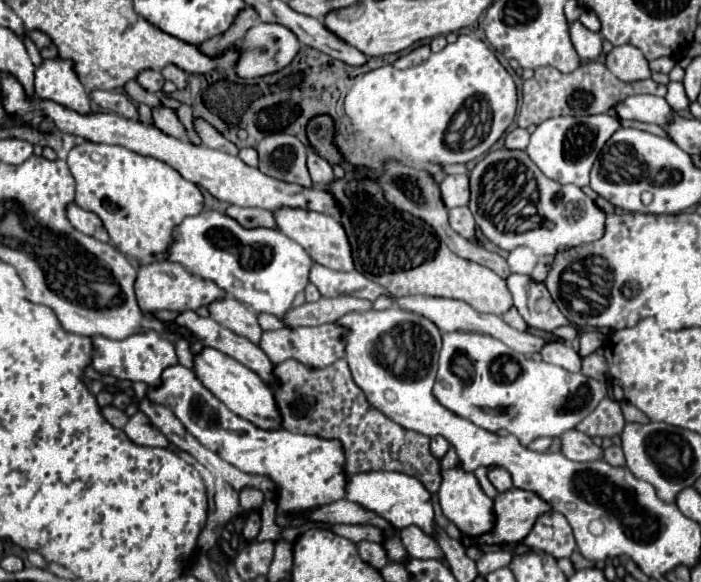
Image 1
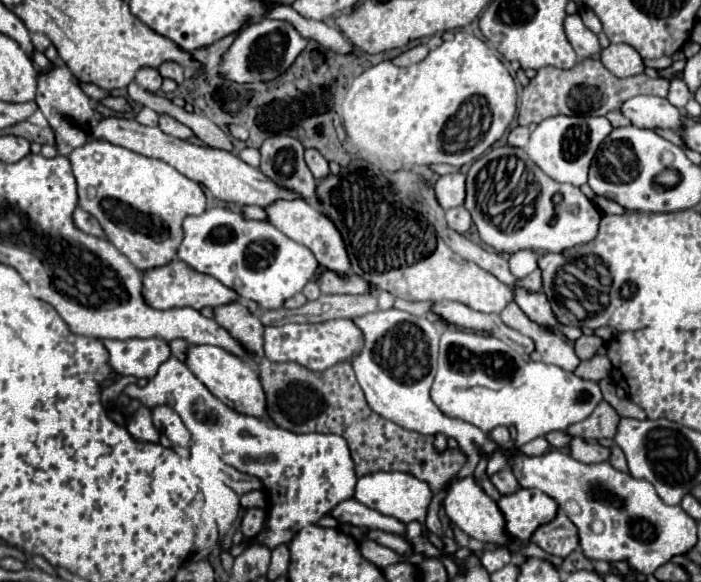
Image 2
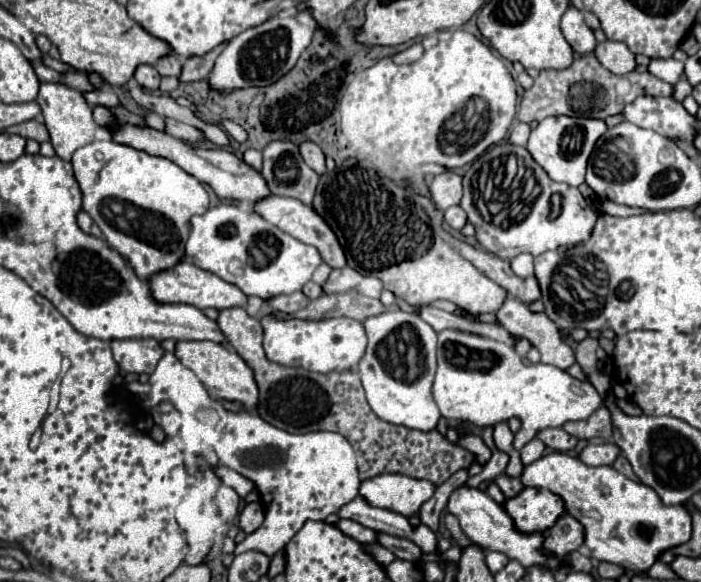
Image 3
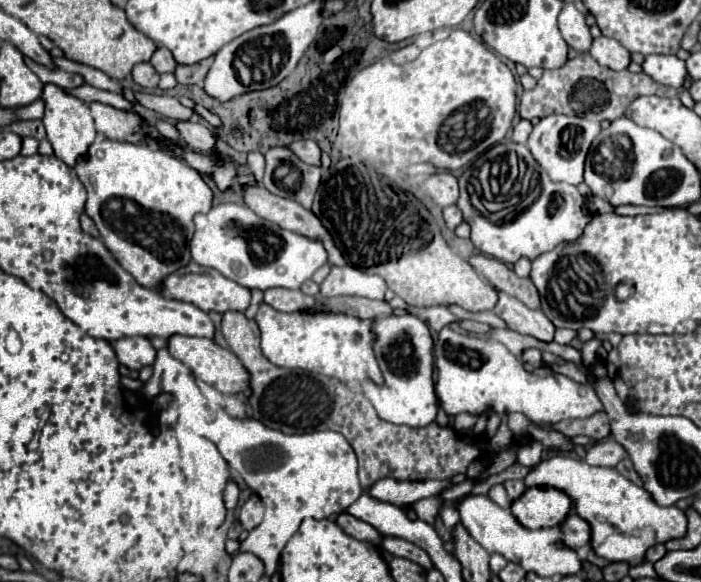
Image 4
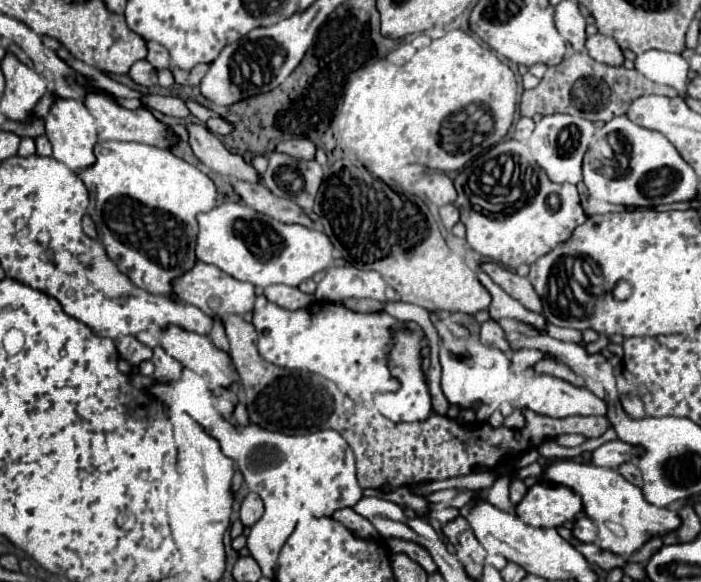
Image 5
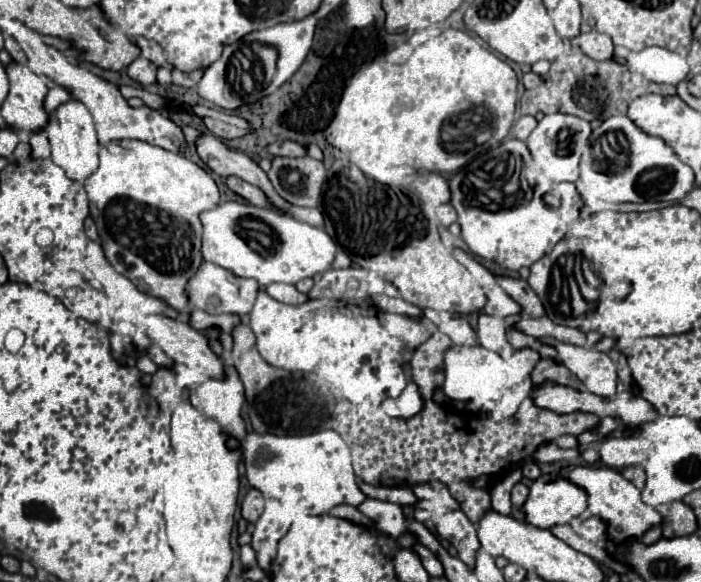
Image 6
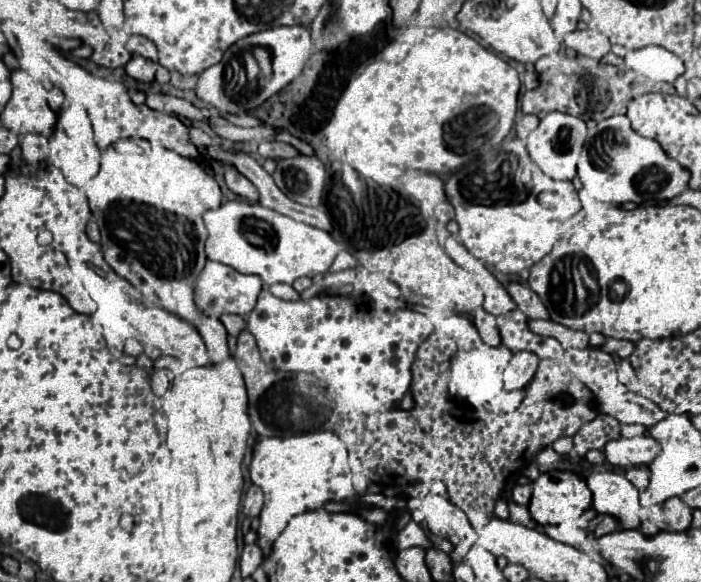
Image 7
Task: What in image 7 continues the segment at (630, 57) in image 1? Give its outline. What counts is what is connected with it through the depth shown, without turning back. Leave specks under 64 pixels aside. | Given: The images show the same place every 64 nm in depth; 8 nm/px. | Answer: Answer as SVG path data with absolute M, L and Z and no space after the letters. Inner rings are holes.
M576 30L564 38L564 44L568 48L574 48L578 54L590 56L596 60L602 60L612 48L610 40L598 30Z

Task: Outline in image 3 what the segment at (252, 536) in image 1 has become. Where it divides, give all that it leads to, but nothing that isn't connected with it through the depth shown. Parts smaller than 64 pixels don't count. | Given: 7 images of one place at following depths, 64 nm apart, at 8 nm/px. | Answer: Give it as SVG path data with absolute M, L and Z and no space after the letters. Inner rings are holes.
M262 502L246 504L246 508L240 514L240 528L246 534L252 534L252 532L256 532L260 528L260 524L264 522L264 516L266 516L266 510L264 510Z

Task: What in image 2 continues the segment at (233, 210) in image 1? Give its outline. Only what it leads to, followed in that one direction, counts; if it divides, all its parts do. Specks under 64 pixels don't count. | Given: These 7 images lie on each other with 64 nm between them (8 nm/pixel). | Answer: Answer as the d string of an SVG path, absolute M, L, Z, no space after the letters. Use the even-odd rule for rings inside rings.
M244 206L244 208L240 208L240 214L246 218L246 220L268 220L268 216L266 216L266 210L264 208L260 208L260 206Z

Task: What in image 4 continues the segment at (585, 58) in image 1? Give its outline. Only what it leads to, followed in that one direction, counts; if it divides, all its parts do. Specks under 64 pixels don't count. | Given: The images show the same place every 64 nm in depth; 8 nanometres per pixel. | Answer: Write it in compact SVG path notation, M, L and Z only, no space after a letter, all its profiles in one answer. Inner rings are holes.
M566 2L560 16L558 16L558 26L560 32L566 40L566 44L574 50L574 52L588 52L592 46L592 36L590 36L590 28L584 20L584 14L572 4Z

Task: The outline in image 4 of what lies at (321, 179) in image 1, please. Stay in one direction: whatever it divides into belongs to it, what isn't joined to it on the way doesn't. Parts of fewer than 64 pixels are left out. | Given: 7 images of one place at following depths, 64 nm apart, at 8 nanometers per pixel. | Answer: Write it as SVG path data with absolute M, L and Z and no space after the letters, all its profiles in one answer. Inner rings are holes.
M298 140L298 142L292 142L290 148L306 164L310 164L310 166L320 166L322 164L320 162L320 148L314 140Z

